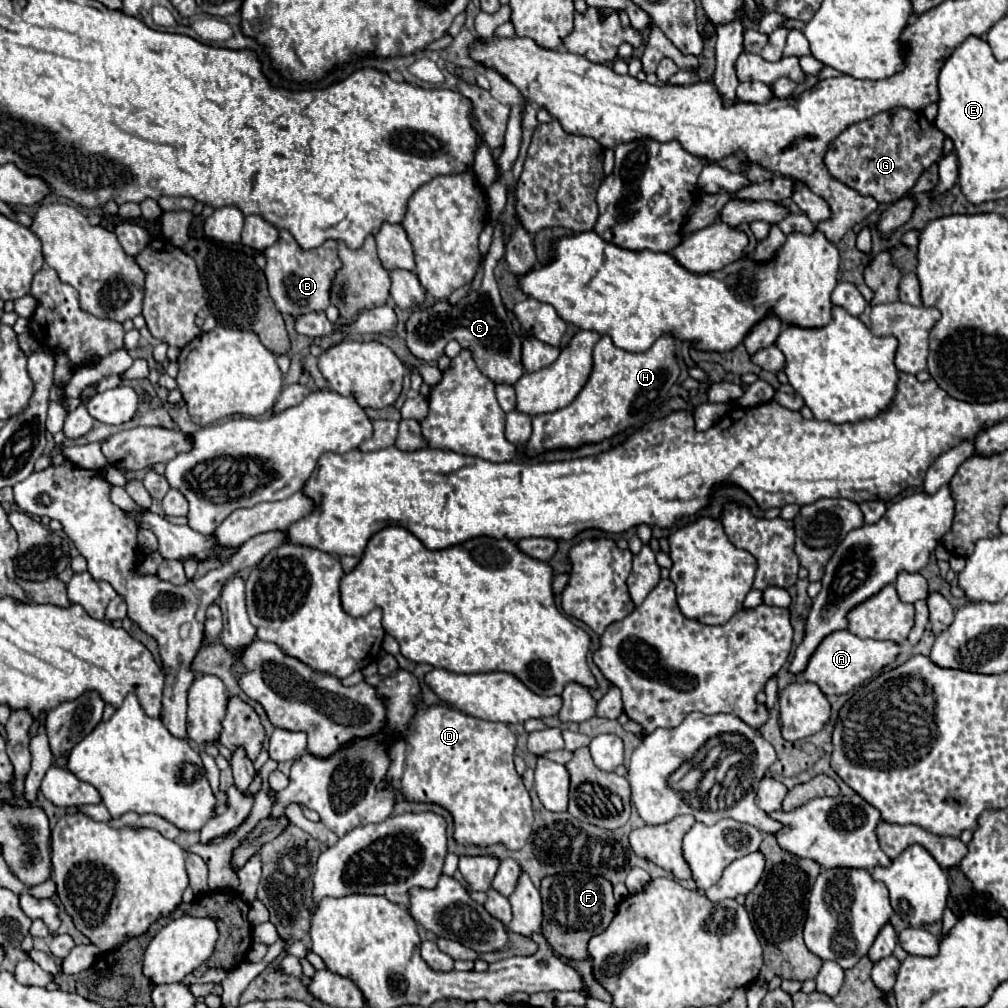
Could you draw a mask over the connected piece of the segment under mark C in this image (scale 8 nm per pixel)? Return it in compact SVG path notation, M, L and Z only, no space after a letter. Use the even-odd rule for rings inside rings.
M491 219L491 227L495 229L491 249L483 263L483 279L477 291L471 291L459 303L451 305L447 299L437 301L427 309L415 307L405 323L405 341L409 351L423 361L437 361L445 355L445 345L449 341L457 341L463 349L469 349L479 371L487 375L493 383L509 383L513 385L525 371L521 365L521 337L515 333L511 319L503 307L497 281L493 277L493 269L499 259L505 255L505 241L503 241L503 223L499 219Z

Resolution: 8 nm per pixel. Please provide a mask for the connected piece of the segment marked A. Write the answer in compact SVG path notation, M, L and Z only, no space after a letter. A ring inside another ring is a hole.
M833 631L827 635L817 651L809 657L809 663L801 677L819 685L825 695L843 695L851 689L861 686L865 681L877 675L885 665L893 663L899 655L899 645L893 641L875 641L875 639L861 639L849 631Z

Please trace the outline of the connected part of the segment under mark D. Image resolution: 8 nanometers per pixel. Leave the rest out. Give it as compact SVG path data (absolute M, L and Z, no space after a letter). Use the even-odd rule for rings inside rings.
M435 705L427 707L427 711L417 713L403 737L391 743L393 763L389 769L389 777L393 779L393 785L403 793L405 799L437 803L445 807L455 819L453 837L459 843L465 845L503 843L507 849L521 849L525 845L525 841L531 835L533 809L531 809L531 797L513 765L515 733L505 723L477 719L457 709Z

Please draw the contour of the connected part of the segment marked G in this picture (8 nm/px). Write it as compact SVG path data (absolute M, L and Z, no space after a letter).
M895 107L883 113L877 113L875 117L855 123L847 127L837 139L829 143L829 149L823 157L823 163L837 181L845 183L847 187L853 187L859 195L869 195L877 199L877 203L895 203L897 199L905 197L921 173L929 169L931 165L939 163L943 159L943 143L945 143L945 133L939 131L931 121L925 119L923 111L913 111L905 107Z

